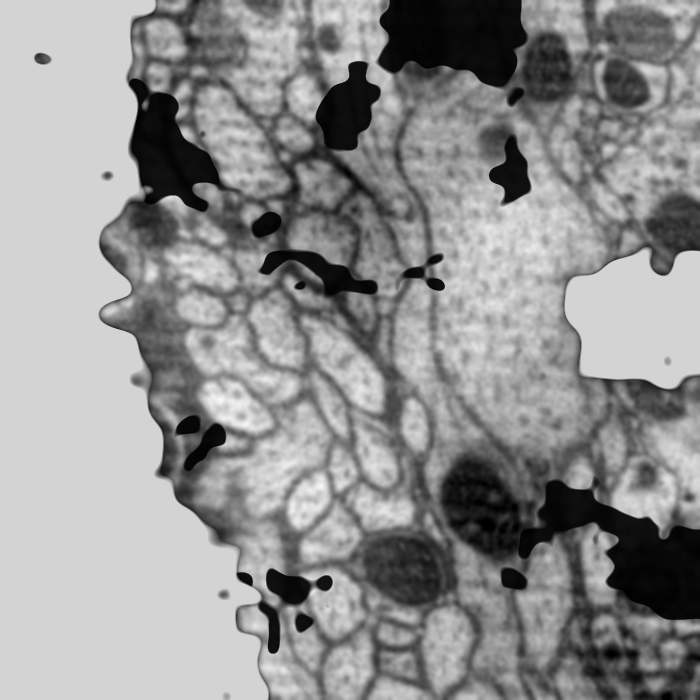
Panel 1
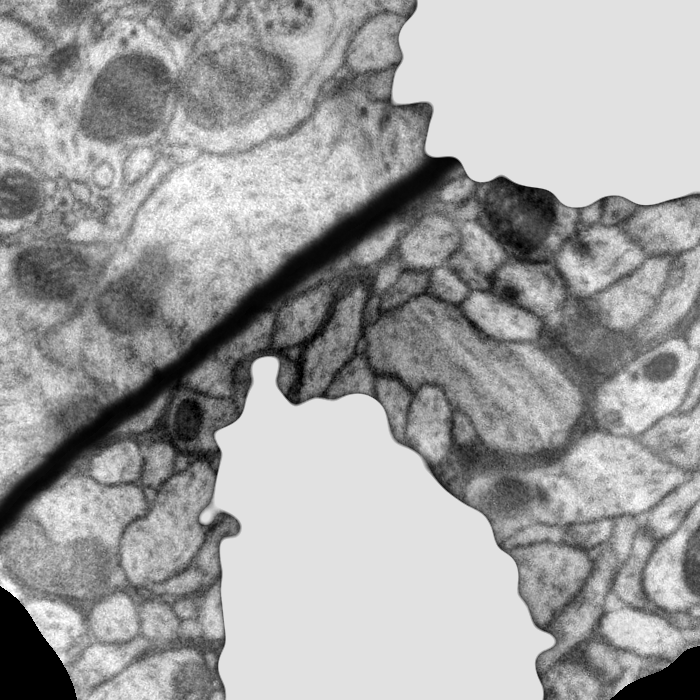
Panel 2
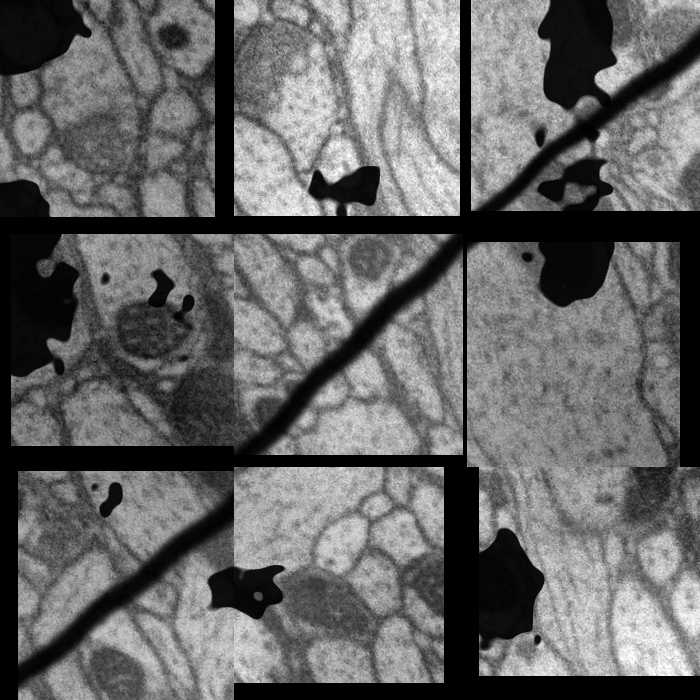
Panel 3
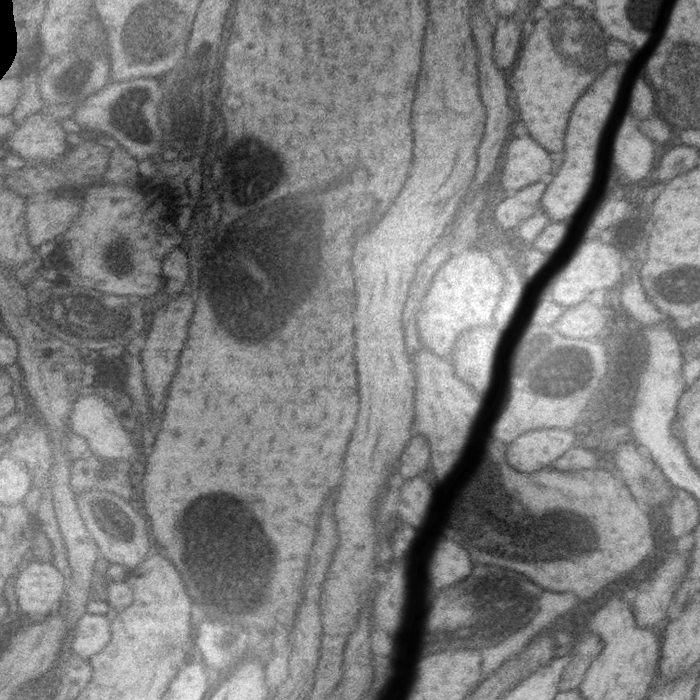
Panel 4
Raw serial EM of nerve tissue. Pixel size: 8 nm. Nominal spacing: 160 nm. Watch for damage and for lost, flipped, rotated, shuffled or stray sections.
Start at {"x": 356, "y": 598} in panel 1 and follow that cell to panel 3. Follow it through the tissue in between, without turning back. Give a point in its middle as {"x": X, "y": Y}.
{"x": 401, "y": 670}

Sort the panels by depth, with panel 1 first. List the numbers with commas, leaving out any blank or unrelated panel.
1, 2, 3, 4

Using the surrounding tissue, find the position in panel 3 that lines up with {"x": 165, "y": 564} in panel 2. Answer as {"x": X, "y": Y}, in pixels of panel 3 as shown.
{"x": 243, "y": 174}

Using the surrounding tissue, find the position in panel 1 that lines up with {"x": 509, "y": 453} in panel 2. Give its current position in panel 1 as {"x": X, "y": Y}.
{"x": 177, "y": 470}

